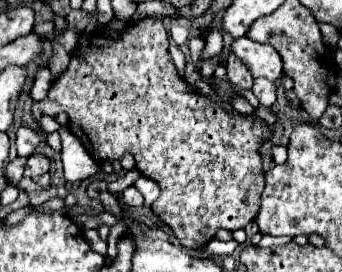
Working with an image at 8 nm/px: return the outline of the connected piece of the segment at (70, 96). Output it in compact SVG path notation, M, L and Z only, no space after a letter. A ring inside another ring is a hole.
M144 18L144 20L136 20L130 22L124 32L112 32L106 34L106 30L100 26L98 30L94 30L88 38L88 48L84 52L72 54L68 68L52 82L48 96L40 102L32 104L32 116L38 122L42 116L56 116L58 112L66 112L68 114L68 128L72 134L76 134L80 138L80 142L84 144L84 148L90 152L90 156L96 162L106 162L106 160L118 160L126 150L132 152L134 160L136 160L136 170L154 180L160 186L160 196L158 200L152 204L152 212L166 222L172 230L174 236L180 240L180 244L188 250L196 250L200 246L204 246L206 242L210 242L214 238L214 234L224 228L224 230L238 230L244 228L246 224L250 224L254 220L254 216L258 214L258 198L262 194L262 184L264 184L264 170L262 170L262 160L260 160L260 146L272 138L272 128L268 128L266 124L262 124L258 118L252 116L242 116L242 114L228 114L216 100L212 100L210 96L202 96L200 92L192 90L190 84L186 84L186 80L182 80L172 64L172 56L170 56L170 36L162 24L160 18Z

